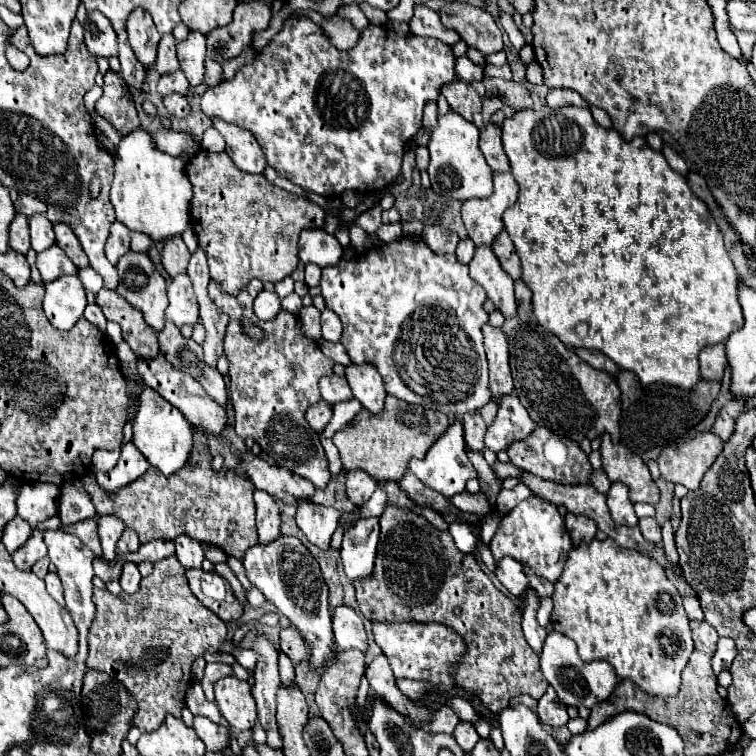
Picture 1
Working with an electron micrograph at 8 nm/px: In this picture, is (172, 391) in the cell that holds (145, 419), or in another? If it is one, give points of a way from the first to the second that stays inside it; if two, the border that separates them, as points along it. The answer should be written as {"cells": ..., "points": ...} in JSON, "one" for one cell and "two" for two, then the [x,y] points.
{"cells":"two","points":[[146,386],[158,392],[163,399],[168,400],[172,406],[178,408],[193,427]]}

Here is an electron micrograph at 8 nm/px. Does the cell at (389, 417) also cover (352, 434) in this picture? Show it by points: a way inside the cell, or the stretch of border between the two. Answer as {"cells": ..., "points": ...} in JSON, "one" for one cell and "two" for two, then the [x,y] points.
{"cells":"one","points":[[374,435]]}

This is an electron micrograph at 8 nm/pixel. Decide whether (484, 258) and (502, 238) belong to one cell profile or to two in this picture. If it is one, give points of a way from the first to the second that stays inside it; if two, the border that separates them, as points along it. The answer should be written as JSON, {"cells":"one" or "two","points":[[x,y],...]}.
{"cells":"two","points":[[491,247],[494,254],[498,257],[502,268],[515,281]]}

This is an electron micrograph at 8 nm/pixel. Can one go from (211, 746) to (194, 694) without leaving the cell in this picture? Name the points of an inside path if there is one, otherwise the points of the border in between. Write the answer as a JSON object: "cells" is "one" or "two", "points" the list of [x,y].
{"cells":"two","points":[[193,717],[205,716],[208,717],[209,720],[215,722],[215,724],[225,724]]}

